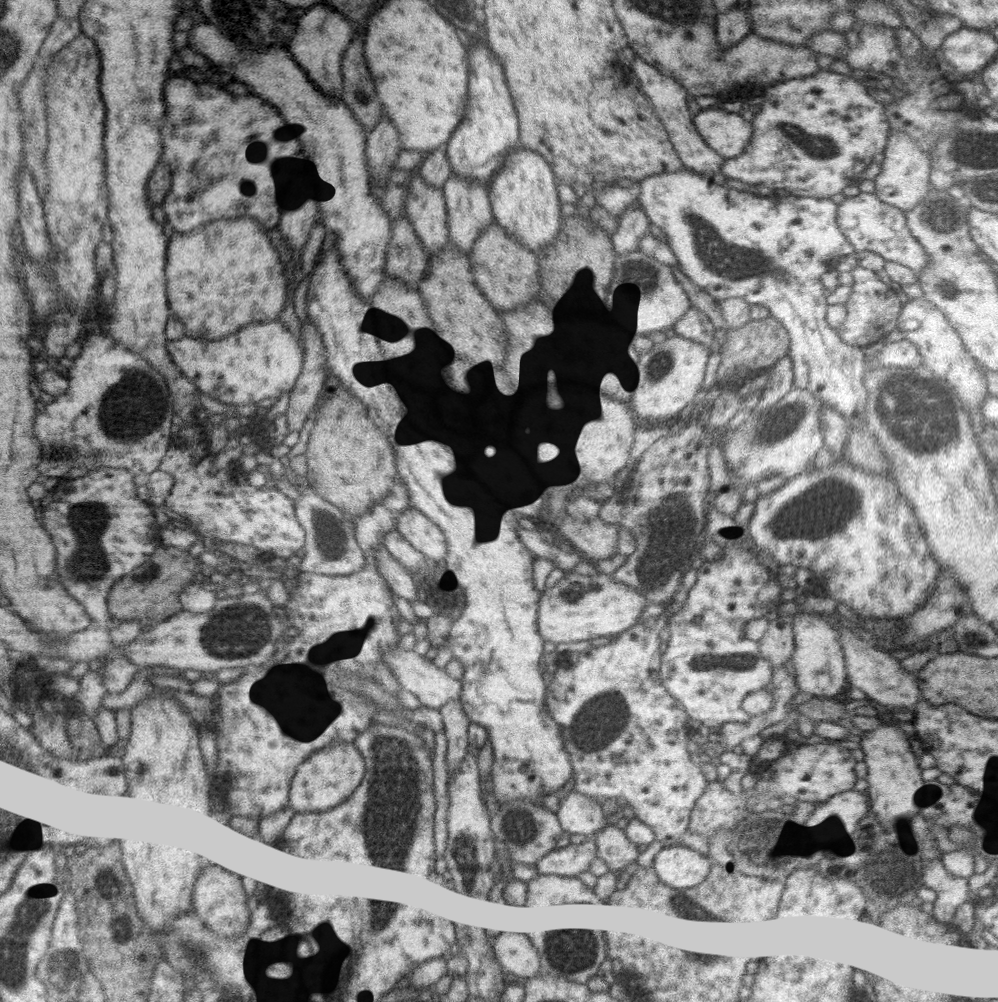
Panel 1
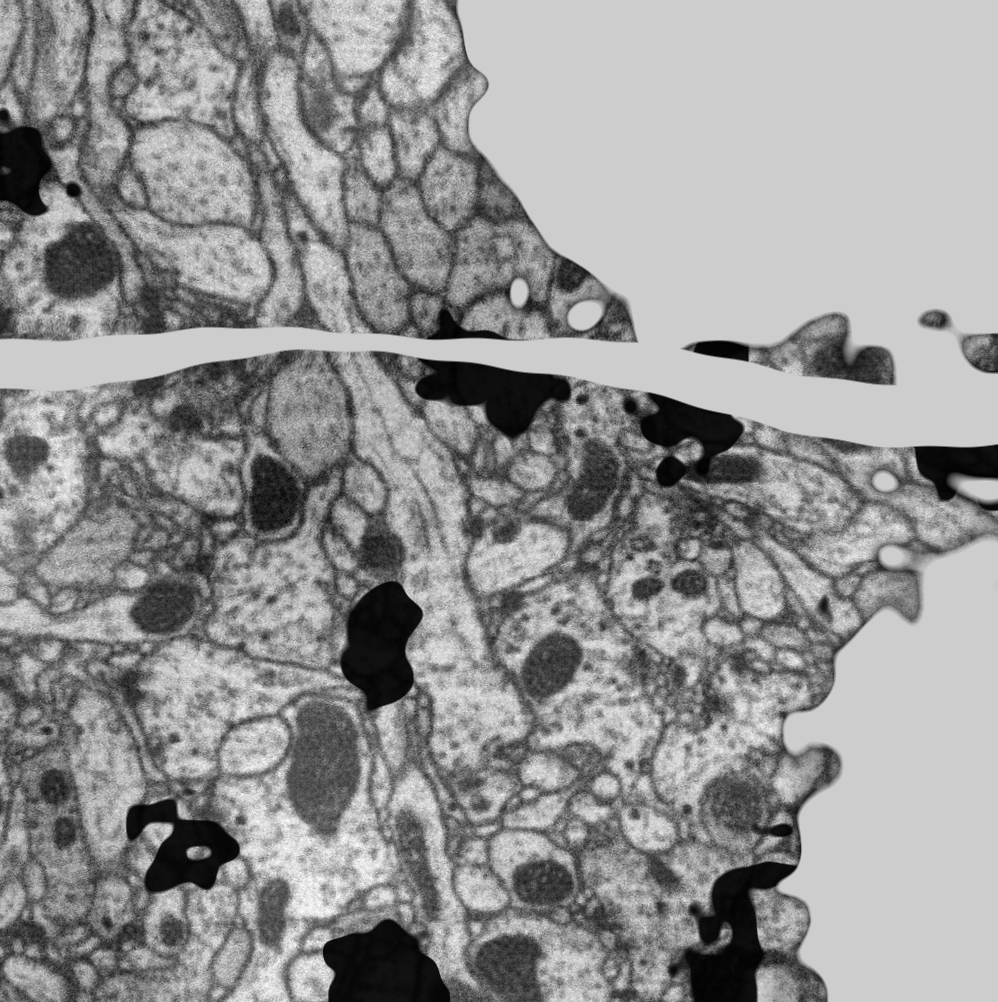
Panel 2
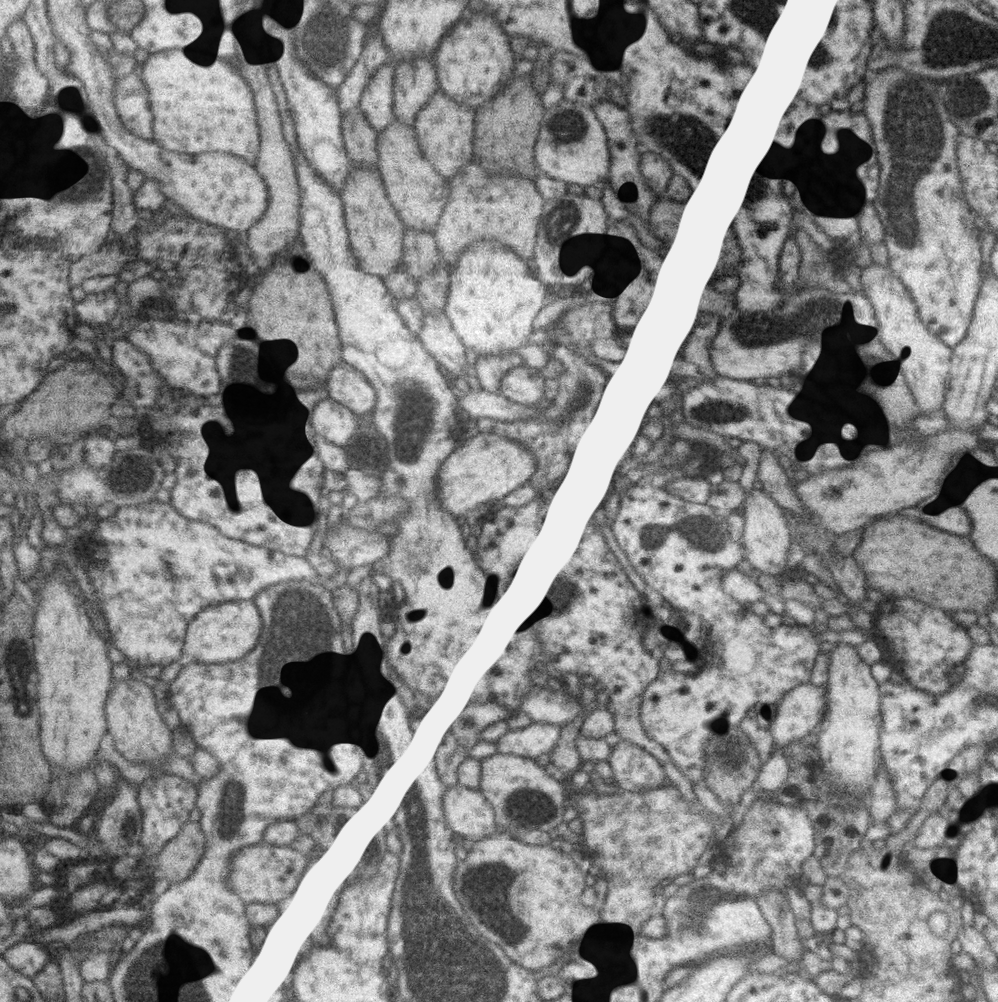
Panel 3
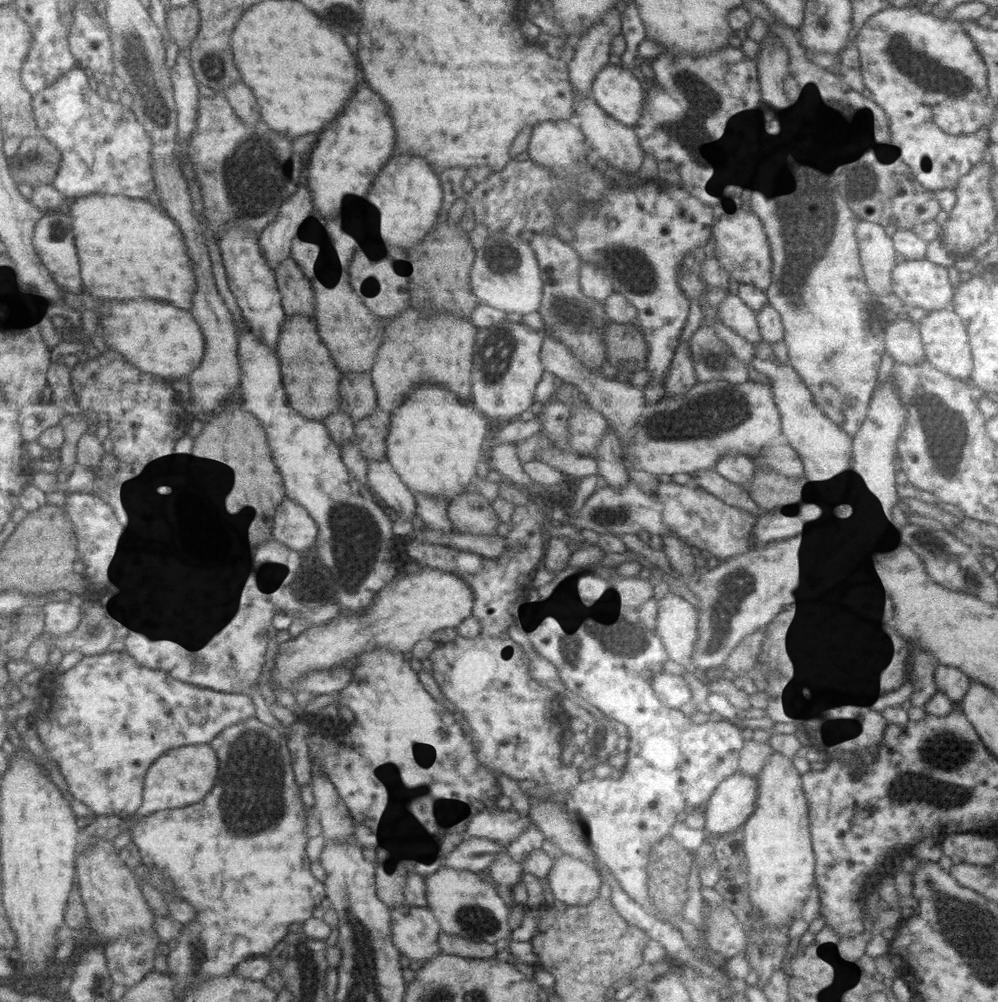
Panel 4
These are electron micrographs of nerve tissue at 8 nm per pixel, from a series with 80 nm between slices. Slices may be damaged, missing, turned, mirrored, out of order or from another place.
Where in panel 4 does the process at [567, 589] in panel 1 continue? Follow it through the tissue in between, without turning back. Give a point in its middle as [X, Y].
[411, 610]

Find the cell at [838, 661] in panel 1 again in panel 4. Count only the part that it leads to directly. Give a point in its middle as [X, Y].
[677, 627]

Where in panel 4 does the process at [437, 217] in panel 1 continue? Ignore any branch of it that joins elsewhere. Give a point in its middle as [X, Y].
[309, 252]

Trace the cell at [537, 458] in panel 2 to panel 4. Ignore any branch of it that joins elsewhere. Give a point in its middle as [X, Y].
[472, 513]

